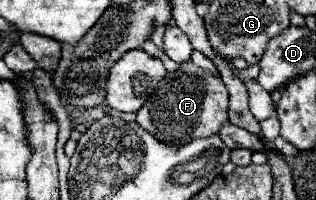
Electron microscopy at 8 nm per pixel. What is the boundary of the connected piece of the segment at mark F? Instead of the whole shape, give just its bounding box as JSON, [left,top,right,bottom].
[138,62,228,146]

